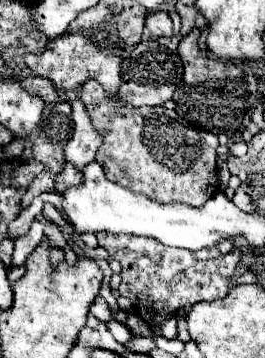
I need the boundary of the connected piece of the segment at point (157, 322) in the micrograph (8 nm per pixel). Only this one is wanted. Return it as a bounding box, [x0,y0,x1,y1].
[97,232,241,336]

